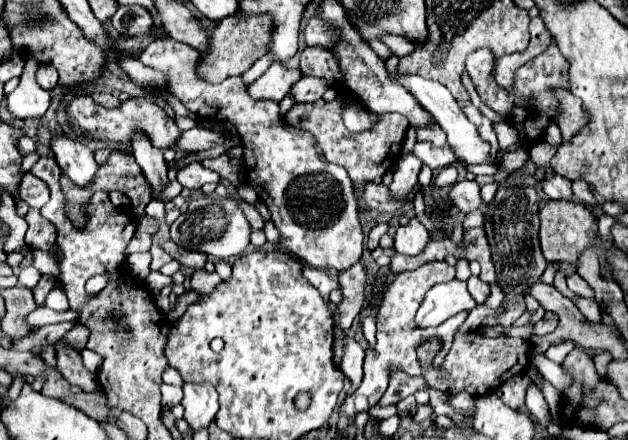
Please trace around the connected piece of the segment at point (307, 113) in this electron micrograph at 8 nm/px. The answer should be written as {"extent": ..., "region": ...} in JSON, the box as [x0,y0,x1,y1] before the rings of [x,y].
{"extent":[286,98,410,188],"region":[[[334,98],[332,102],[294,104],[286,114],[286,122],[312,132],[316,144],[324,152],[324,158],[332,164],[340,164],[348,172],[354,186],[362,188],[362,184],[366,182],[382,182],[384,172],[388,172],[402,154],[402,142],[410,124],[402,114],[382,114],[374,128],[366,132],[348,132],[342,122],[342,112],[344,108],[348,108],[348,104],[352,102],[346,98]]]}

